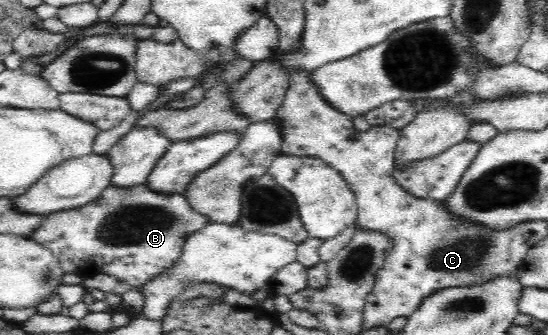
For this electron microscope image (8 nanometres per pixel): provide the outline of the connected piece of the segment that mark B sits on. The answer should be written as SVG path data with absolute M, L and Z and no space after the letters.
M113 184L105 189L100 197L78 209L51 213L41 219L28 237L40 244L48 246L61 259L67 273L78 273L84 278L107 274L121 281L132 283L136 289L142 287L152 277L160 275L168 269L178 255L186 236L208 221L194 213L186 203L183 195L169 197L152 193L145 185L130 189L120 189Z

